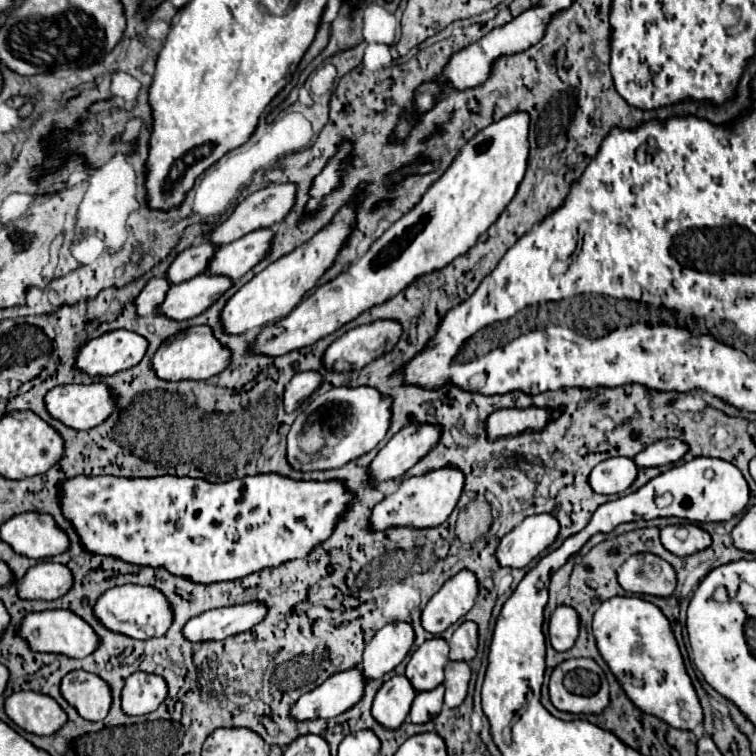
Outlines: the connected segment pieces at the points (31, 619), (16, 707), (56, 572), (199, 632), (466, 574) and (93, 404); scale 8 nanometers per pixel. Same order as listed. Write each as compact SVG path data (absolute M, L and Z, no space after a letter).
M63 608L27 614L23 618L19 634L29 642L31 650L35 652L55 652L55 654L65 654L69 658L85 658L101 646L101 638L97 636L97 632L75 612Z
M15 692L5 702L7 716L23 730L37 736L57 734L65 722L65 710L49 696L39 692Z
M39 562L19 582L21 598L57 600L73 586L73 574L65 564Z
M247 602L227 608L207 610L191 618L185 624L185 638L191 642L205 642L205 640L223 640L233 634L241 634L255 624L259 624L267 616L267 606L263 602Z
M471 570L457 572L427 602L421 614L423 628L431 634L441 634L473 608L477 592L479 586L475 574Z
M103 382L65 384L45 396L53 418L75 430L89 430L103 424L117 408L117 396Z

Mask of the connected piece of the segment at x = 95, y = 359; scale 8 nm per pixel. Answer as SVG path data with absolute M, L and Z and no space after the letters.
M129 330L107 332L83 344L77 356L77 368L89 376L111 376L137 366L147 352L147 338Z

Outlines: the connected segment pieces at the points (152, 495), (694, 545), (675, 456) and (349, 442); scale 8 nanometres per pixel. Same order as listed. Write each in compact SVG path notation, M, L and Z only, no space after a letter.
M273 472L215 484L189 476L71 478L61 482L61 490L65 490L65 498L61 498L65 518L73 522L81 544L89 552L115 556L139 566L163 566L171 574L185 576L199 584L239 580L263 568L275 568L289 560L305 558L333 534L337 522L351 510L355 498L343 480L305 482Z
M695 524L685 526L665 526L661 530L661 542L663 546L677 554L677 556L691 556L699 550L705 550L711 546L711 536L703 528Z
M667 438L667 440L659 440L659 442L651 444L641 454L637 454L633 460L637 462L639 468L665 466L665 464L673 464L673 462L681 460L687 452L689 452L689 446L683 440Z
M341 386L317 396L293 422L287 436L287 458L295 470L339 468L373 450L391 426L391 398L373 386Z

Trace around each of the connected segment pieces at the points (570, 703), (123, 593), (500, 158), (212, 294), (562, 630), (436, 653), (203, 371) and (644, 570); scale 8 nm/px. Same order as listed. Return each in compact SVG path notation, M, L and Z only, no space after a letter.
M565 660L561 662L551 678L549 678L549 694L551 694L551 702L557 710L563 712L571 712L571 714L599 714L607 704L609 704L609 690L605 690L605 684L599 692L591 694L591 696L577 696L565 690L563 686L563 676L573 670L577 666L577 662L581 660Z
M137 584L115 586L97 600L95 614L109 630L115 630L131 638L139 638L139 640L163 636L173 624L173 608L167 596L153 586L137 586Z
M511 112L501 120L479 130L459 150L451 166L435 180L413 210L393 222L371 248L357 258L337 278L323 284L285 318L265 326L251 342L259 354L287 354L289 350L311 346L335 332L361 312L387 302L405 290L413 280L441 270L457 256L463 256L481 234L499 218L513 200L529 158L529 114Z
M199 274L181 284L173 284L165 302L159 306L163 314L177 320L189 320L205 312L213 302L217 302L229 288L233 280L229 276Z
M557 606L549 622L549 640L557 652L569 650L579 634L579 614L571 606Z
M443 638L425 640L411 656L405 676L415 690L433 690L443 682L443 668L449 662L449 646Z
M191 326L189 330L167 338L153 356L151 364L157 376L165 380L207 380L231 364L231 350L215 338L209 326Z
M655 554L631 556L619 568L617 576L623 590L635 594L651 594L667 598L675 592L677 586L673 566Z

